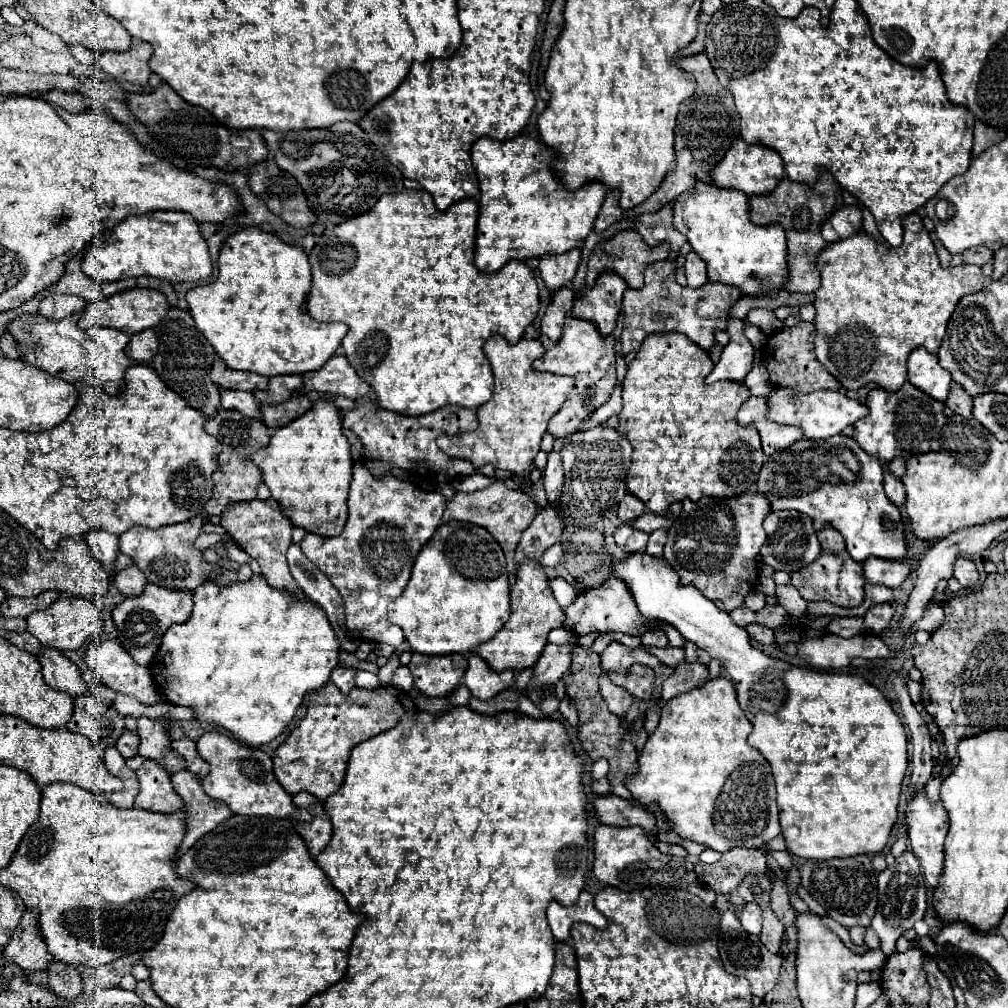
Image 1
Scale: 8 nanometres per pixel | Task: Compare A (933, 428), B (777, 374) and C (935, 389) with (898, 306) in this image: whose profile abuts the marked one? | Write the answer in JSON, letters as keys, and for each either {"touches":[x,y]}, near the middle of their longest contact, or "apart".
{"A":{"touches":[893,390]},"B":{"touches":[819,361]},"C":{"touches":[911,352]}}

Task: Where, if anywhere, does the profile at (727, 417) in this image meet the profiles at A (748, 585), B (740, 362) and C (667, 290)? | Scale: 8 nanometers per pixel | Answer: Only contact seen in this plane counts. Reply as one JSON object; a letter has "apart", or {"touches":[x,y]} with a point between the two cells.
{"A":{"touches":[716,496]},"B":{"touches":[719,381]},"C":{"touches":[675,332]}}

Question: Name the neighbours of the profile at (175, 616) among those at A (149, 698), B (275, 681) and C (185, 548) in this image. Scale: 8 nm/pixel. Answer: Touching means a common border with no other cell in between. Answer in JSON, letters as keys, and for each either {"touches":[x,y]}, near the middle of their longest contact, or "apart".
{"A":{"touches":[129,654]},"B":{"touches":[186,619]},"C":{"touches":[169,588]}}

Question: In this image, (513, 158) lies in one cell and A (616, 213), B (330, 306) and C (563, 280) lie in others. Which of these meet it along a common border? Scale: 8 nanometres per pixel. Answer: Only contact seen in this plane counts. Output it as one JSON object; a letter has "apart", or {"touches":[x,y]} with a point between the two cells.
{"A":{"touches":[600,208]},"B":{"touches":[474,248]},"C":{"touches":[560,253]}}

